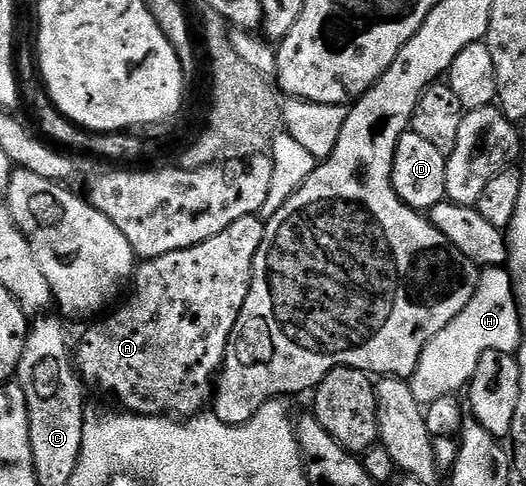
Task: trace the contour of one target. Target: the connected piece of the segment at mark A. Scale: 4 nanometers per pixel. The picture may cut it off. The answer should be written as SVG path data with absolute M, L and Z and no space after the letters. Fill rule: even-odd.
M258 215L240 217L240 221L232 221L224 233L200 241L200 245L141 260L132 276L134 292L127 297L126 304L115 306L106 315L111 314L107 319L102 317L91 322L78 347L76 343L76 366L83 380L107 391L122 406L119 408L131 415L189 417L203 414L211 406L230 334L250 292L256 253L265 232L265 222Z

